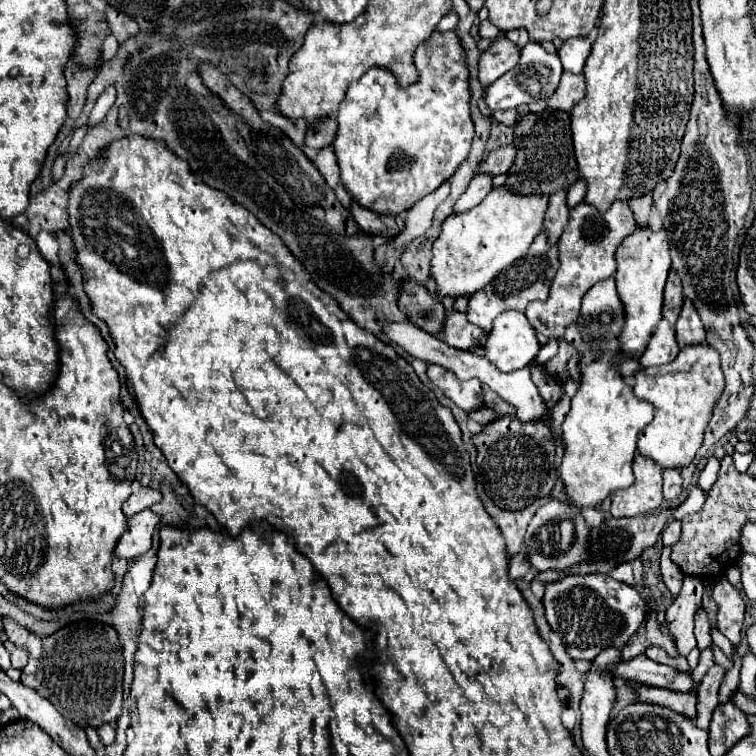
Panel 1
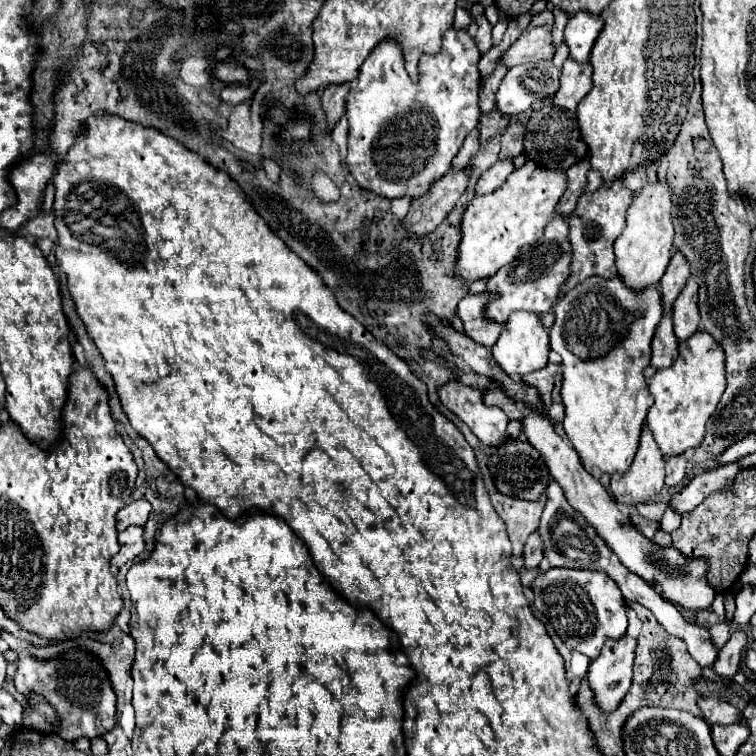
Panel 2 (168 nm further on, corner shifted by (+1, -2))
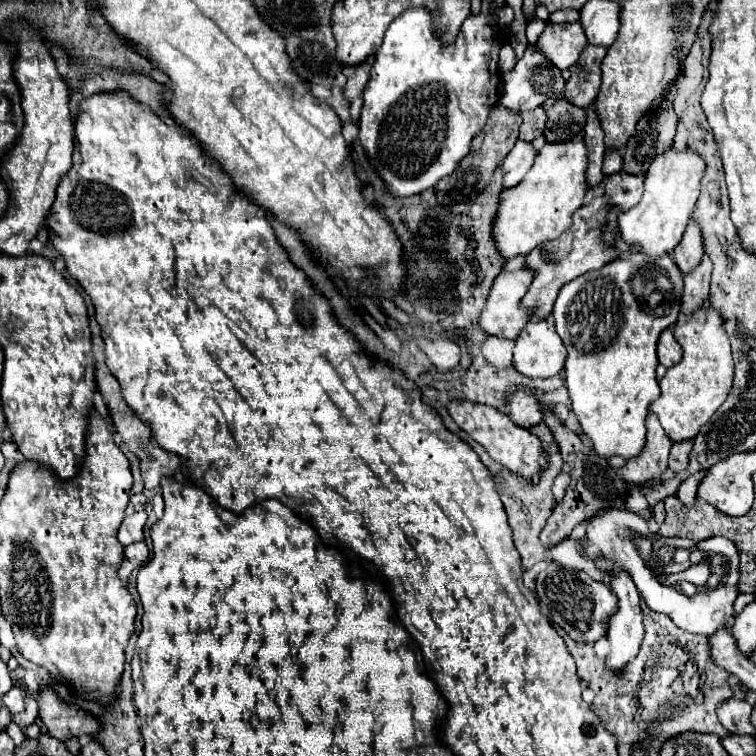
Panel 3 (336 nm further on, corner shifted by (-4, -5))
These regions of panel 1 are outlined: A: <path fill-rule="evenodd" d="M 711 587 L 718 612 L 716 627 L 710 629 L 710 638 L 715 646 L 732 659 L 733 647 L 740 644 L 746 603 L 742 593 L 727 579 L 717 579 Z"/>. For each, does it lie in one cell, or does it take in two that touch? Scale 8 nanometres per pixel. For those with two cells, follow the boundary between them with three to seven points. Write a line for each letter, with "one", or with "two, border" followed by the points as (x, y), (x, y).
A: two, border (716, 626), (725, 636), (734, 645)

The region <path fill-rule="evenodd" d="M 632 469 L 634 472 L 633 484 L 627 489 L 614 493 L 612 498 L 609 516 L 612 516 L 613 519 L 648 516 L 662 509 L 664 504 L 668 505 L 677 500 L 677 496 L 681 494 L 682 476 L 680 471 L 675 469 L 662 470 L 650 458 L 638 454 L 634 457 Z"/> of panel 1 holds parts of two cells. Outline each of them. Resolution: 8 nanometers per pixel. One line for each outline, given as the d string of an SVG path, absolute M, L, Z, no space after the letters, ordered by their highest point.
M635 455L634 481L629 488L614 493L609 516L613 519L648 516L664 507L662 469L650 458Z
M675 469L662 470L662 494L665 504L670 504L674 500L677 500L677 496L682 491L682 476L680 471Z

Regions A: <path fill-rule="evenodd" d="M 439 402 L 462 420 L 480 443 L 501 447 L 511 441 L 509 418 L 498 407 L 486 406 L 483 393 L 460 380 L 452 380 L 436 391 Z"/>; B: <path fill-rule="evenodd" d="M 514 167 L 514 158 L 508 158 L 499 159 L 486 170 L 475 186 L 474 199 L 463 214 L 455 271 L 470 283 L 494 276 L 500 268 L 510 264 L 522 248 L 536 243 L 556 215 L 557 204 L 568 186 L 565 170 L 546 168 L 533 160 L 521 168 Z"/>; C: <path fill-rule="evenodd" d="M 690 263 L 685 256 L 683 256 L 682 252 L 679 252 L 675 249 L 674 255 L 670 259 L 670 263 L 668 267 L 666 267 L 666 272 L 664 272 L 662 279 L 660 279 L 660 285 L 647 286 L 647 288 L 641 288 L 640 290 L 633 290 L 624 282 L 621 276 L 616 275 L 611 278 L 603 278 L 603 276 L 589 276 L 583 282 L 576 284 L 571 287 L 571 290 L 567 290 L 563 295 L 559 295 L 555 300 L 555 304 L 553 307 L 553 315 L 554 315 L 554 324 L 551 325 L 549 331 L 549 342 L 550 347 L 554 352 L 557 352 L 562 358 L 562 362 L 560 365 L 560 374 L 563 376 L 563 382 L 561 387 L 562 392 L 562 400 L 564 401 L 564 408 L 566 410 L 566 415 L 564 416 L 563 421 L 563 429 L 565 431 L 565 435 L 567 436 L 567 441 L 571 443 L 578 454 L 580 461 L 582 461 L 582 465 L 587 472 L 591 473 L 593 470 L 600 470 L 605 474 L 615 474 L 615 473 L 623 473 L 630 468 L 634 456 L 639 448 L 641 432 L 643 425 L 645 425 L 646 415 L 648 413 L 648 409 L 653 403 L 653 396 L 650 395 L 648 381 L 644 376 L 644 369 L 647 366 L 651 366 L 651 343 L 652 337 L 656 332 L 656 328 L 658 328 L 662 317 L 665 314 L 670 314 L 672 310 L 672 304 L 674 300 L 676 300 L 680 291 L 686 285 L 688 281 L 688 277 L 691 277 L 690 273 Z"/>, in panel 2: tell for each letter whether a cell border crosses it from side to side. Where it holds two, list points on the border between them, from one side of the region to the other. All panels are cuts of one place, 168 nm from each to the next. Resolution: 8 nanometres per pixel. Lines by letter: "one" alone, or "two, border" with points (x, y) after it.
A: one
B: two, border (514, 169), (496, 189), (489, 193), (475, 195)
C: two, border (659, 285), (663, 310), (666, 313)

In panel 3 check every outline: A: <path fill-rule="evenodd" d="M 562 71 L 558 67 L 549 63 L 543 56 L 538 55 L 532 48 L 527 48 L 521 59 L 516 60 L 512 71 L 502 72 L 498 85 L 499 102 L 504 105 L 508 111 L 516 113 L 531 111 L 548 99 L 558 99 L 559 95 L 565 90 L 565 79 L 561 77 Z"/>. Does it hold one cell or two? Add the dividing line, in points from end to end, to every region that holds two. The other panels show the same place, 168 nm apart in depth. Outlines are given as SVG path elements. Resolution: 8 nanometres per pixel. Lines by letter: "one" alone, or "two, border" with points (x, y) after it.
A: one

